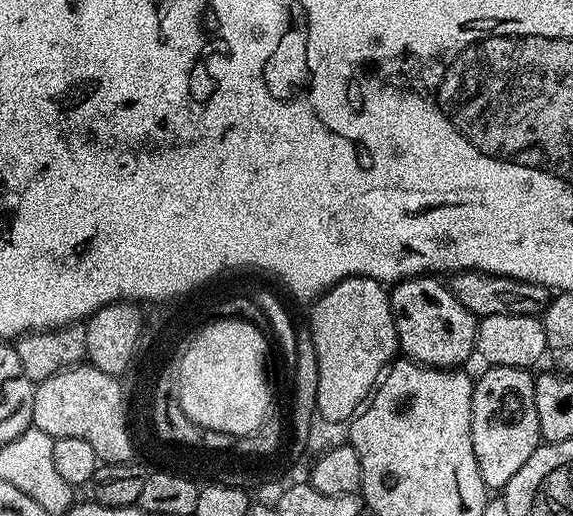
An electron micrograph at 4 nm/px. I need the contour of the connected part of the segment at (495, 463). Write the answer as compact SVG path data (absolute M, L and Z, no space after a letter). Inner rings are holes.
M489 366L484 370L486 372L481 377L478 375L473 385L471 446L486 489L503 490L542 443L539 418L535 414L535 376L524 368Z

